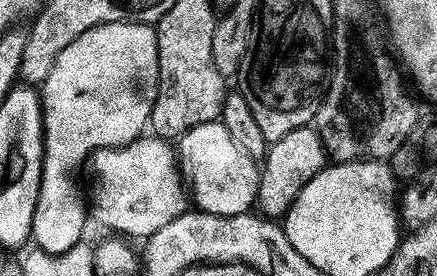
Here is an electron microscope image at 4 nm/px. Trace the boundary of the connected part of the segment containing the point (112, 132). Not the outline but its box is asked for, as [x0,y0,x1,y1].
[31,21,158,253]

